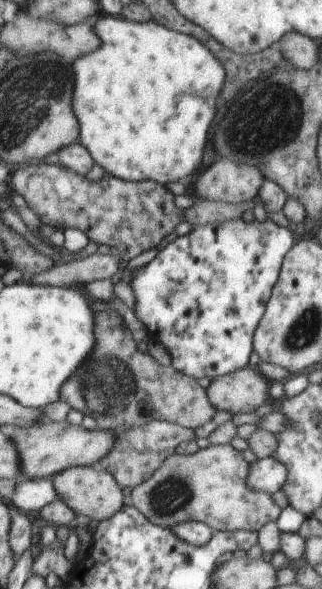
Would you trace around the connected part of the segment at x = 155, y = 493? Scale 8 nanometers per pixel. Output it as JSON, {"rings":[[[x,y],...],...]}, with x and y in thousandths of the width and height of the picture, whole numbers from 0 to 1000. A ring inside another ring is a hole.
{"rings":[[[717,754],[661,756],[599,772],[519,776],[475,806],[407,834],[413,861],[494,895],[537,898],[587,883],[640,888],[665,902],[801,903],[826,888],[857,886],[873,866],[839,837],[773,830],[767,803],[780,788]]]}

